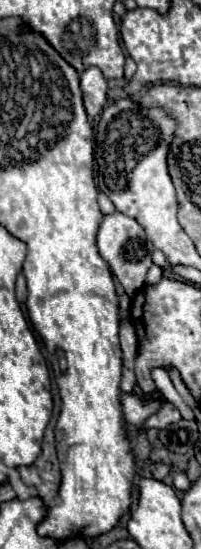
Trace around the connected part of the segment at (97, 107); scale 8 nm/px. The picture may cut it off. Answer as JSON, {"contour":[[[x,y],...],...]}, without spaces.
{"contour":[[[87,68],[81,74],[81,92],[83,92],[83,104],[87,116],[101,114],[101,108],[105,106],[107,98],[107,80],[103,78],[99,68]]]}

